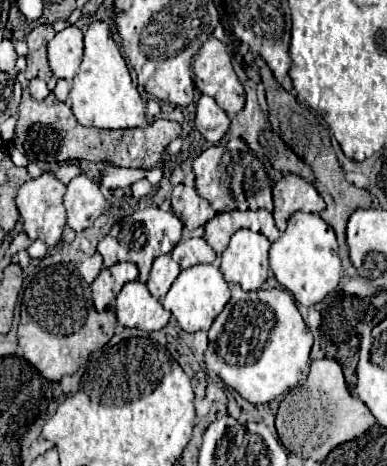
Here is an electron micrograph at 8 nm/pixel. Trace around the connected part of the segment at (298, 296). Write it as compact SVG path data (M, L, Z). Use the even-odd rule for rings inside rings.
M299 211L287 221L287 229L271 245L269 263L279 285L291 291L295 301L305 307L311 307L325 299L341 279L341 261L335 231L317 213Z

